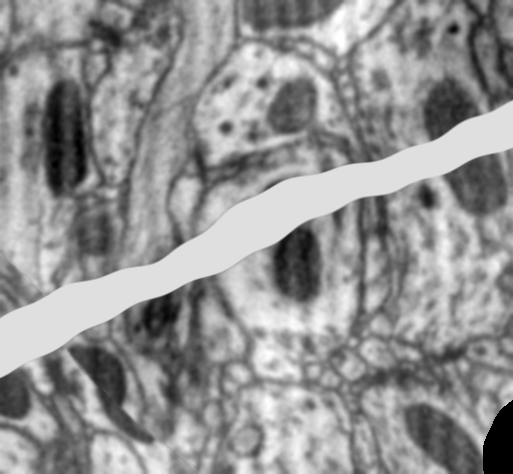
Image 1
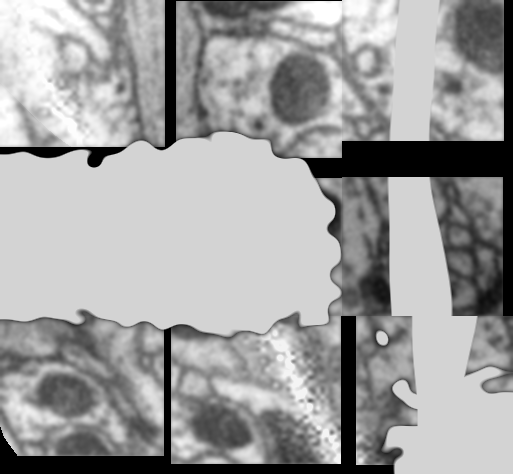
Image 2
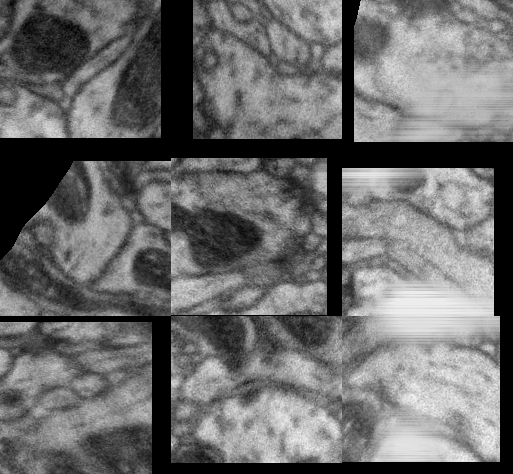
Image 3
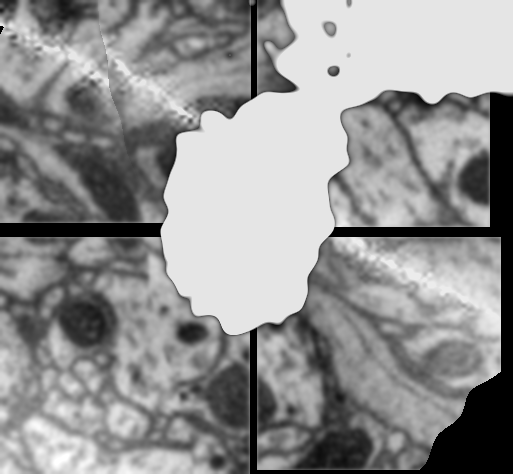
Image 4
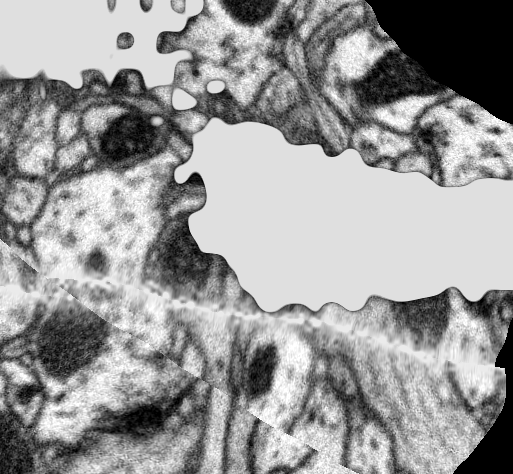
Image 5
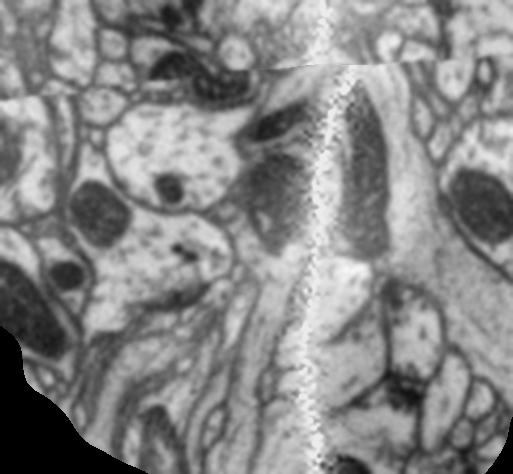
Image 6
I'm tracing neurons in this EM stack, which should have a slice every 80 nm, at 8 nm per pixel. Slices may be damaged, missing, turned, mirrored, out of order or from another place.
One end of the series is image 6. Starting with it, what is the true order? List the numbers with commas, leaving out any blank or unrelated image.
6, 5, 4, 3, 2, 1

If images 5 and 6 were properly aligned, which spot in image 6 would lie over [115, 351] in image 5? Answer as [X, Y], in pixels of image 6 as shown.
[148, 237]

